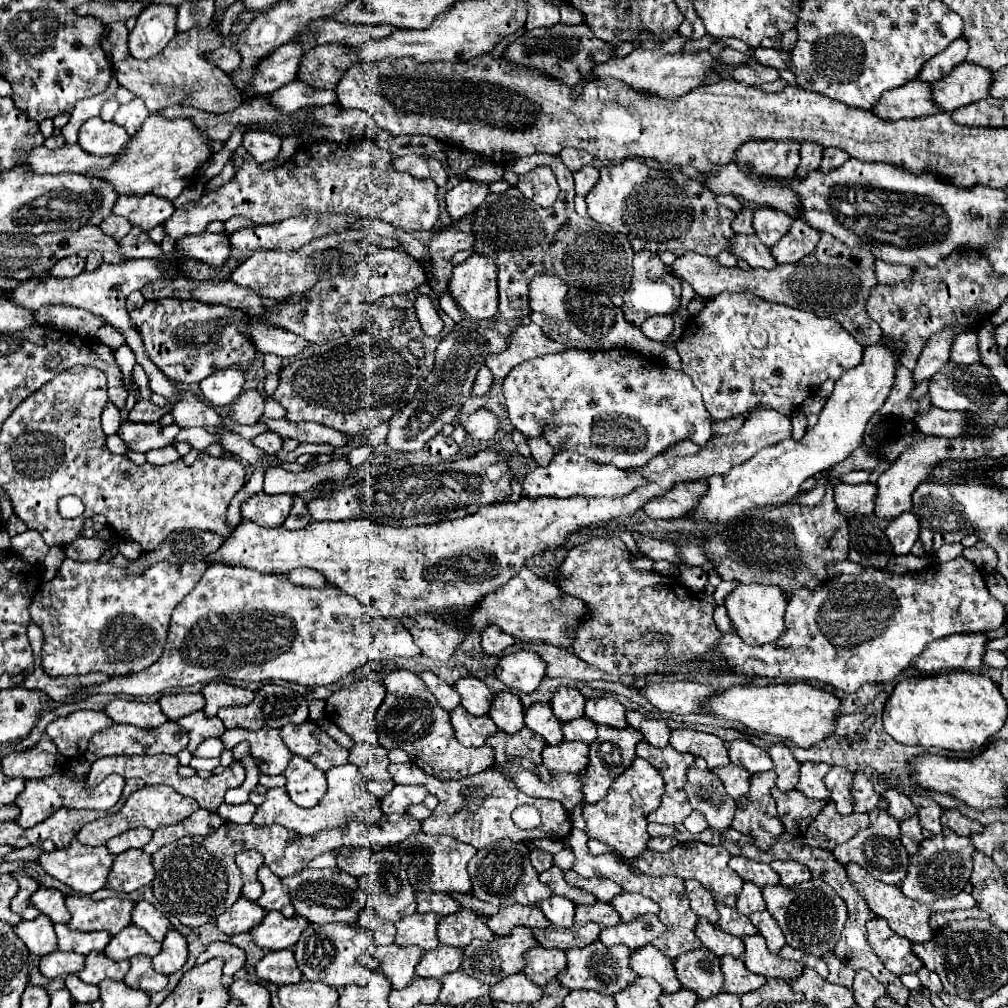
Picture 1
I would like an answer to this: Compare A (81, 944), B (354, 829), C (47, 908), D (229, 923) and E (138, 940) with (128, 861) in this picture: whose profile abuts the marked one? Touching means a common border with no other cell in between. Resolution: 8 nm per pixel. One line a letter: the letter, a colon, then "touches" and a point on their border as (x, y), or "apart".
A: apart
B: touches (154, 869)
C: apart
D: apart
E: apart

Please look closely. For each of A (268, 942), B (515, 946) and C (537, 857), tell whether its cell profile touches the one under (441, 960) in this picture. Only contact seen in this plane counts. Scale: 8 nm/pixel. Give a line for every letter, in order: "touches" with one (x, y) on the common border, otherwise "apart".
A: apart
B: touches (462, 958)
C: apart

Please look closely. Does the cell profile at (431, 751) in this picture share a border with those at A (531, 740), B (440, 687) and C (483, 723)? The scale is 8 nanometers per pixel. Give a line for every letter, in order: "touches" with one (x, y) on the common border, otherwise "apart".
A: touches (493, 751)
B: touches (433, 694)
C: touches (457, 738)

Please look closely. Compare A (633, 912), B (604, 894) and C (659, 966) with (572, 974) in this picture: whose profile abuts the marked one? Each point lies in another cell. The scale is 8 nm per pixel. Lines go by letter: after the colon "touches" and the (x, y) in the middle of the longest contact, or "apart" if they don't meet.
A: apart
B: apart
C: touches (631, 966)

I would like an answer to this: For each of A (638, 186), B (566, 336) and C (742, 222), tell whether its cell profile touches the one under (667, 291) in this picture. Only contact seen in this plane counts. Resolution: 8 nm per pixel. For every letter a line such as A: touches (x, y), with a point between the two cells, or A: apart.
A: touches (648, 250)
B: touches (626, 318)
C: apart

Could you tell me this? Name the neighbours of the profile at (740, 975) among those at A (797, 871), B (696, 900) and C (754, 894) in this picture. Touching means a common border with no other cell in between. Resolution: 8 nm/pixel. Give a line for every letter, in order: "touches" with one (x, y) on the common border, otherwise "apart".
A: apart
B: apart
C: apart

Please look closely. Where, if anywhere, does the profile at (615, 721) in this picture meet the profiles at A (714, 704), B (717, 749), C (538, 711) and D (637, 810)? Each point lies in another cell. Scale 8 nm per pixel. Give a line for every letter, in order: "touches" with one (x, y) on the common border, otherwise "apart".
A: apart
B: apart
C: apart
D: apart

